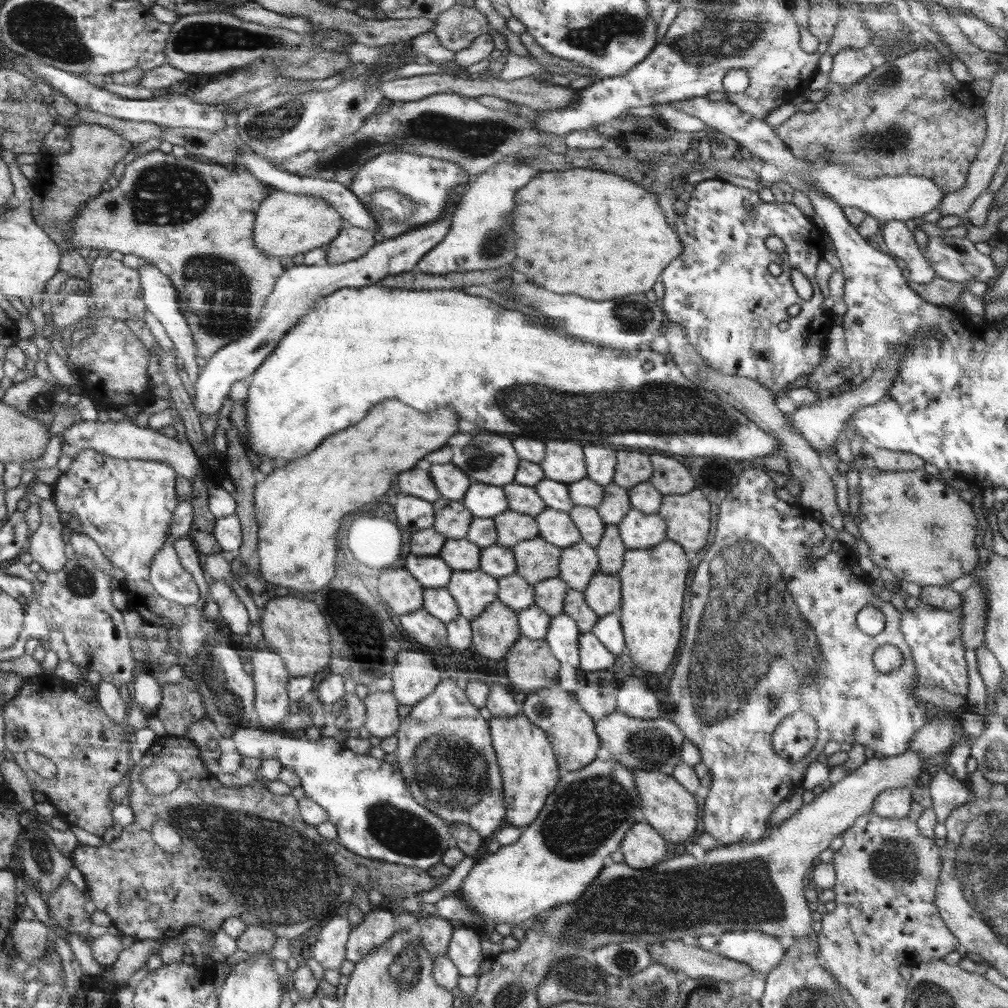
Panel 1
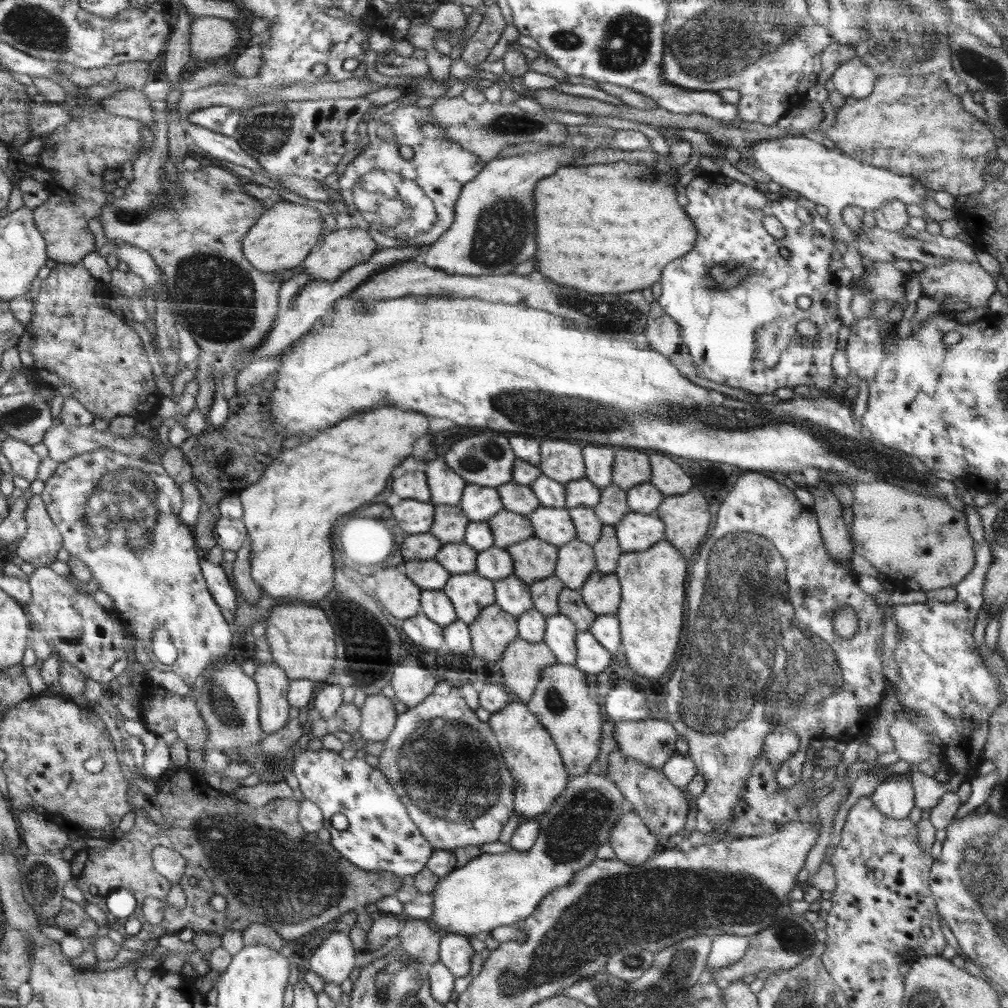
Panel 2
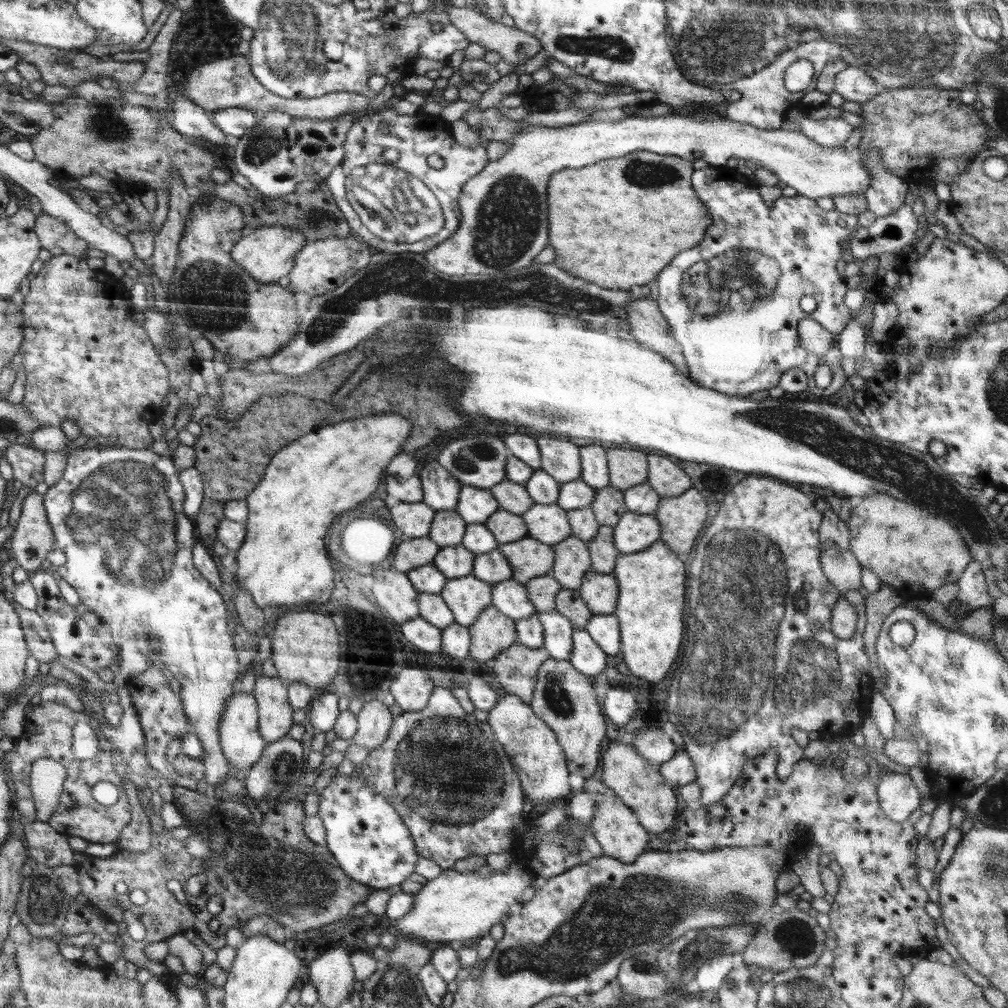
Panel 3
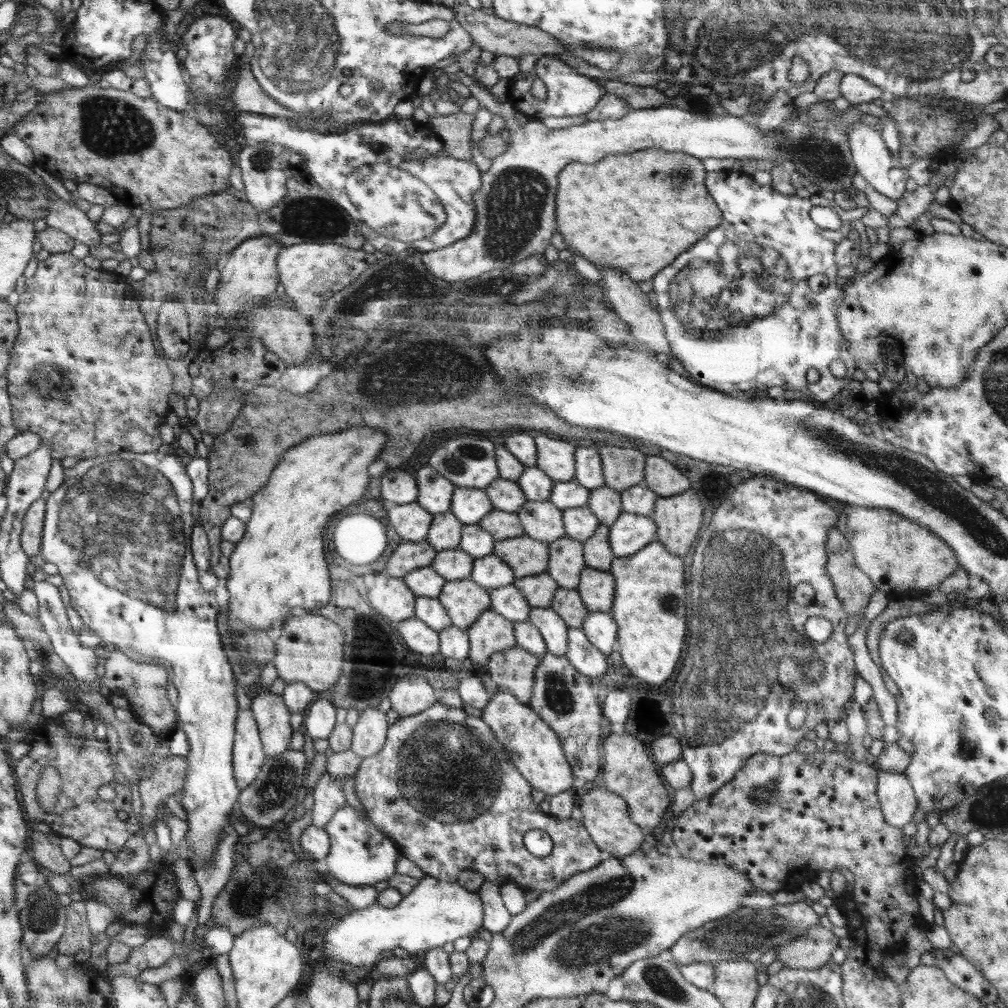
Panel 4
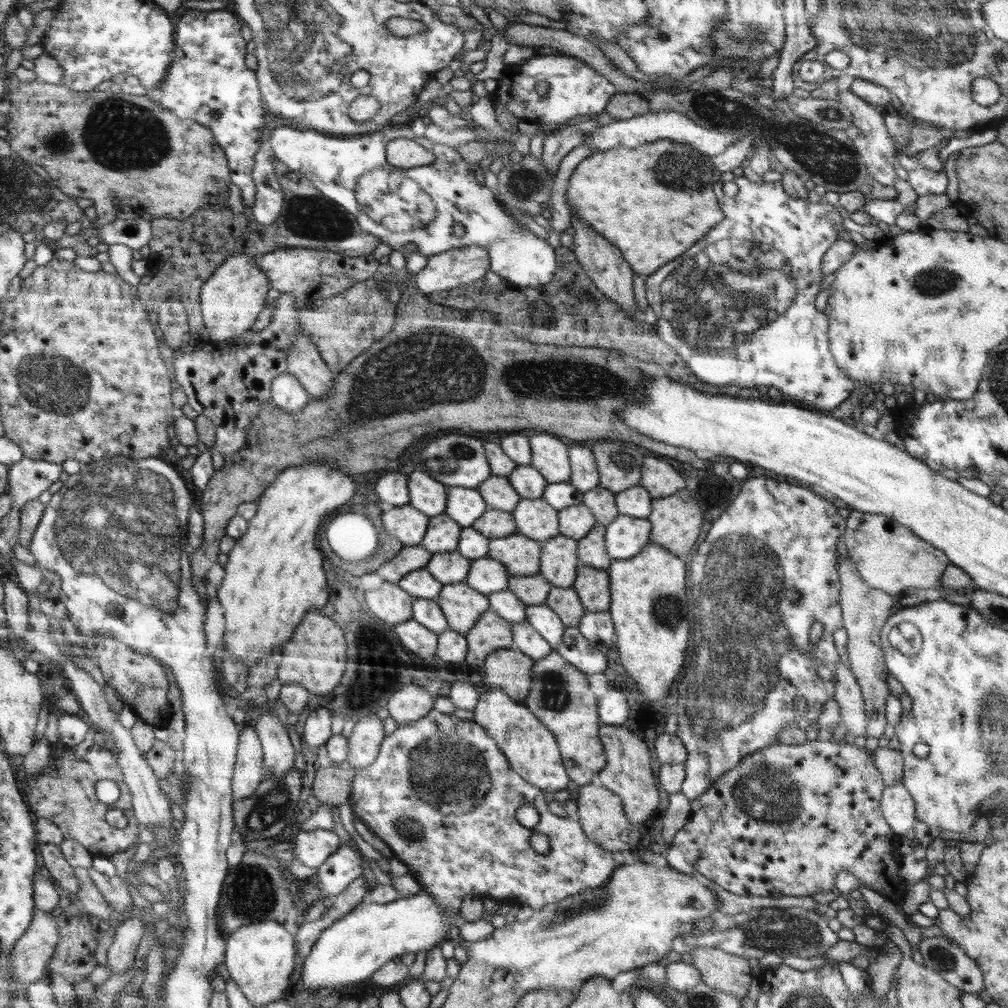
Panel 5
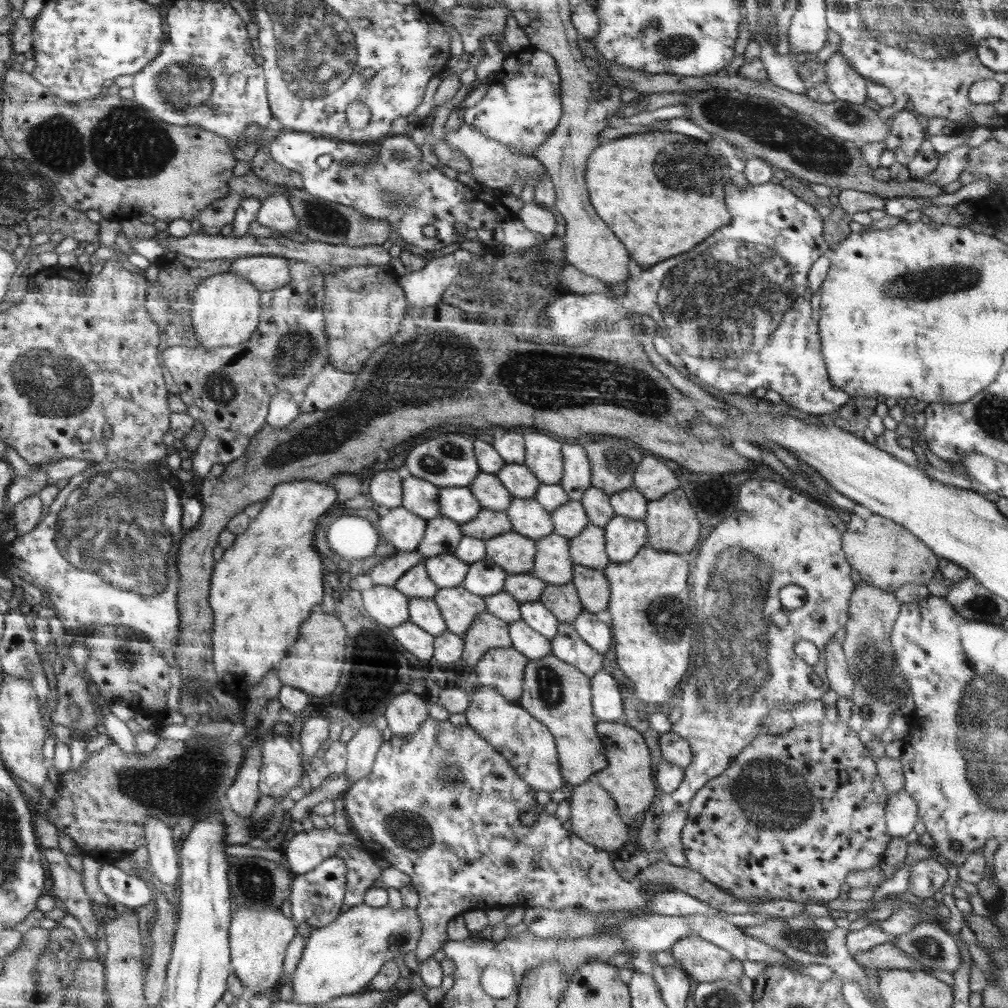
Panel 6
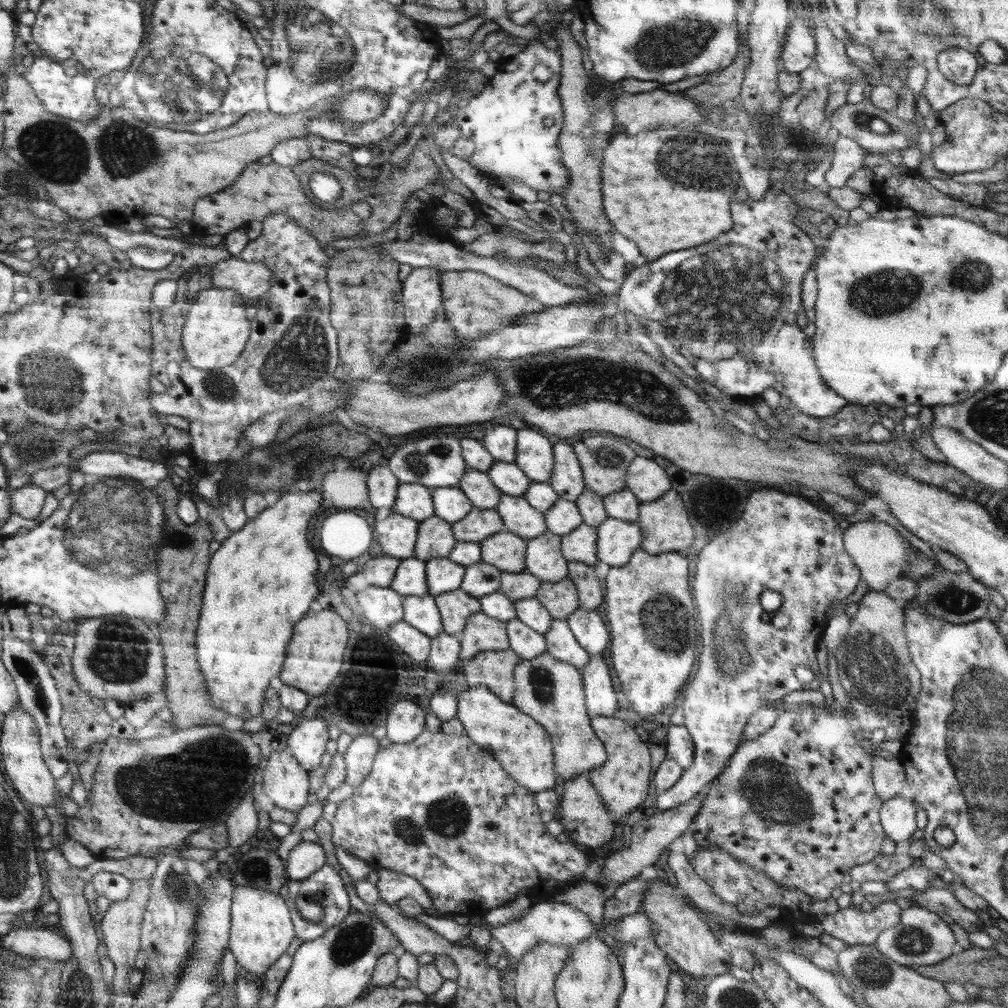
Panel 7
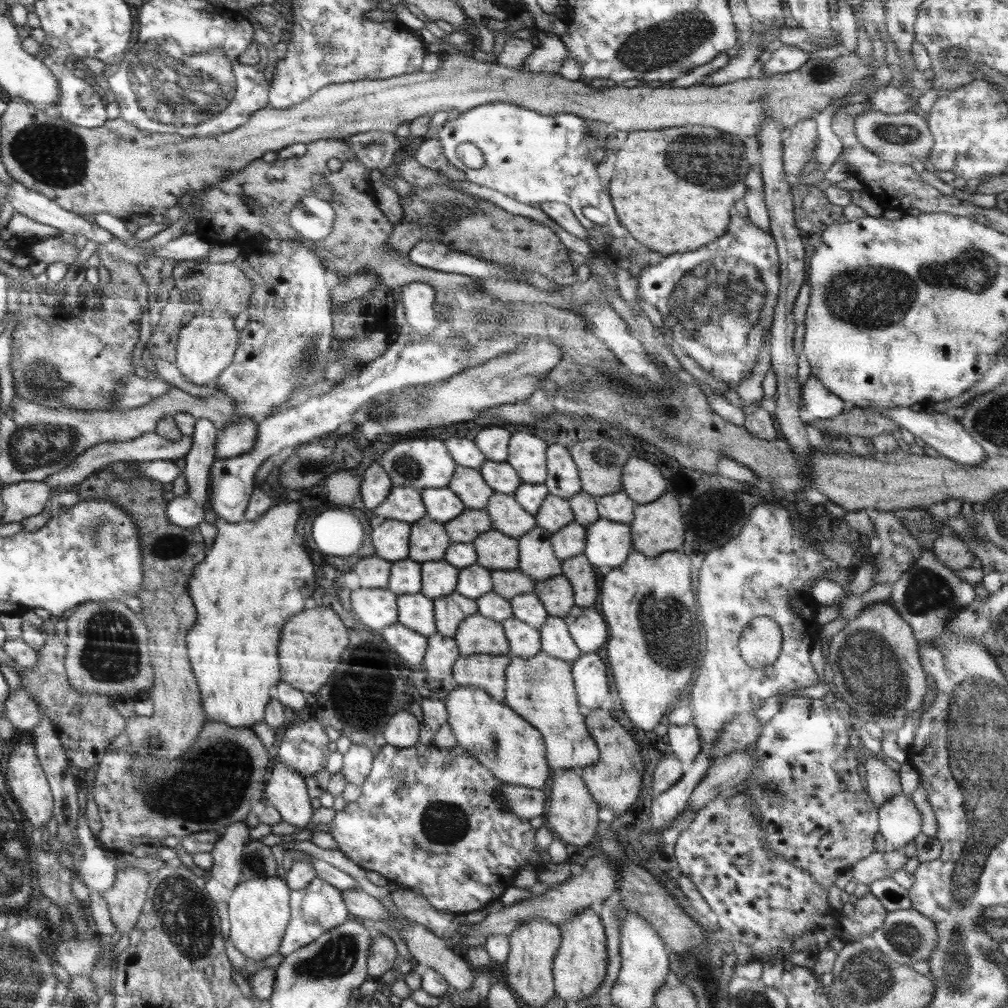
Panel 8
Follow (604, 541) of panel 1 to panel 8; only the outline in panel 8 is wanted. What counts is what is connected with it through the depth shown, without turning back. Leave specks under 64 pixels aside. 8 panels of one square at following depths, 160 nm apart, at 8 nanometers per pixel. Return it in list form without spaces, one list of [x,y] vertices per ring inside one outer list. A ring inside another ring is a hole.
[[[571,522],[551,536],[555,557],[559,561],[582,555],[586,546],[587,527]]]

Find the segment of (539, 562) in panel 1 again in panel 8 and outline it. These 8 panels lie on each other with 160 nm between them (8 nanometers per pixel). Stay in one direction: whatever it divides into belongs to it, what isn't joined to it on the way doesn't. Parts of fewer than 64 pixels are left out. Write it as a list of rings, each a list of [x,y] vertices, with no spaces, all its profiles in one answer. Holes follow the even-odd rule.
[[[492,528],[472,542],[477,563],[492,570],[517,570],[519,568],[519,542],[517,538]]]

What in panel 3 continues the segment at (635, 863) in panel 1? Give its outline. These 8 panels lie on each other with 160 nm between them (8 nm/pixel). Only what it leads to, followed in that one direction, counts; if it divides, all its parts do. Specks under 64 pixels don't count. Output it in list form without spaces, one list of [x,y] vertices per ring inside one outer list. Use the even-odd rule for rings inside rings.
[[[599,794],[594,807],[594,819],[590,822],[592,833],[604,855],[617,858],[622,863],[632,863],[645,853],[649,844],[648,832],[639,824],[634,812],[616,795]]]

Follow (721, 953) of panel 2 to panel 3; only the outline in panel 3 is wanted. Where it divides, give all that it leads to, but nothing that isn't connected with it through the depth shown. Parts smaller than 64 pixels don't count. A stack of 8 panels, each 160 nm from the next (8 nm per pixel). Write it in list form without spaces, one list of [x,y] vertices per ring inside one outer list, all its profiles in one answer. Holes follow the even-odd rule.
[[[716,956],[707,960],[700,968],[694,971],[693,985],[701,991],[716,992],[732,968],[733,956]]]

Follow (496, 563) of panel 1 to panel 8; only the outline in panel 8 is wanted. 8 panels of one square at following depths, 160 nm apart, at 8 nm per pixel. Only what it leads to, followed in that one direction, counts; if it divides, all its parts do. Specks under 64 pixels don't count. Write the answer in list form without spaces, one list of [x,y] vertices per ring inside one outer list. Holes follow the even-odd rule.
[[[477,562],[459,569],[456,592],[477,599],[493,590],[491,570]]]

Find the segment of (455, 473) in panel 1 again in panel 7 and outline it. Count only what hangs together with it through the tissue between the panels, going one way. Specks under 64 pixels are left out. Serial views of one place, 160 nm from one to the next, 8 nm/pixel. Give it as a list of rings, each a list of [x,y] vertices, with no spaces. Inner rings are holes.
[[[400,483],[397,497],[390,512],[406,515],[419,522],[435,515],[432,490],[416,483]]]

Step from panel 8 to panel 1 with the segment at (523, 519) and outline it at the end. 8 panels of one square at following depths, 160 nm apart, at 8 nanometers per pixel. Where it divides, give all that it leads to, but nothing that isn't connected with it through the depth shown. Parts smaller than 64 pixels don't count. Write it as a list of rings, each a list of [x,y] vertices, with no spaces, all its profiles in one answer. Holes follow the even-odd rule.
[[[547,507],[534,518],[539,528],[538,536],[551,545],[563,549],[582,541],[569,513]]]

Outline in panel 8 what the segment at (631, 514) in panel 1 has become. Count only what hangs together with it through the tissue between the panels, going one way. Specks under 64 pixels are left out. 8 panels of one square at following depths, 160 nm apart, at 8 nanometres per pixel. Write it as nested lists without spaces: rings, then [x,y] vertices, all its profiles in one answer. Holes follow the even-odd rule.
[[[600,518],[587,527],[584,556],[592,566],[617,567],[633,548],[631,528],[628,523]]]

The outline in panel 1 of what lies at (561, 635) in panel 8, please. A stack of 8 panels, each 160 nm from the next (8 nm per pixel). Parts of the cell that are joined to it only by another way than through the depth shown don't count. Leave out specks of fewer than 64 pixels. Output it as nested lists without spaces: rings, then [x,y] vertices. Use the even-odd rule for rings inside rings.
[[[592,632],[581,633],[579,638],[579,666],[585,671],[602,670],[614,664],[614,654],[610,652]]]

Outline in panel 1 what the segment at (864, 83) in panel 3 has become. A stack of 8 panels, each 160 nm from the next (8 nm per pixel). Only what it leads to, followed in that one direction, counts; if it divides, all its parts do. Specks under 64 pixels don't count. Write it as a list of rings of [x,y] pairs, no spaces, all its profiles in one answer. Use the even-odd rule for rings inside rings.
[[[843,48],[833,56],[829,81],[848,88],[864,78],[873,67],[871,59],[864,50]]]

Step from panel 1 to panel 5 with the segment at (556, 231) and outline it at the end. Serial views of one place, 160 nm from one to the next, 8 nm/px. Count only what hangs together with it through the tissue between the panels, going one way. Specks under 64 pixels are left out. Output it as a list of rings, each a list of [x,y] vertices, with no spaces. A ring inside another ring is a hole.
[[[658,139],[638,148],[620,145],[606,152],[593,152],[577,164],[569,179],[565,197],[571,214],[574,212],[610,244],[620,248],[622,258],[630,264],[634,273],[650,275],[666,262],[686,252],[708,230],[714,232],[717,224],[724,220],[723,210],[712,192],[712,184],[720,181],[723,176],[714,166],[713,157],[692,145]]]

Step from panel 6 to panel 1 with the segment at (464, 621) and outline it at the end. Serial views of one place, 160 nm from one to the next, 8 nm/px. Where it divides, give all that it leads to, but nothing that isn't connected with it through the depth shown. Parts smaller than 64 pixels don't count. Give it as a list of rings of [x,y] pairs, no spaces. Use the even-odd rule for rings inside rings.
[[[453,571],[445,586],[460,607],[460,616],[472,620],[492,604],[499,594],[499,579],[482,572]]]

